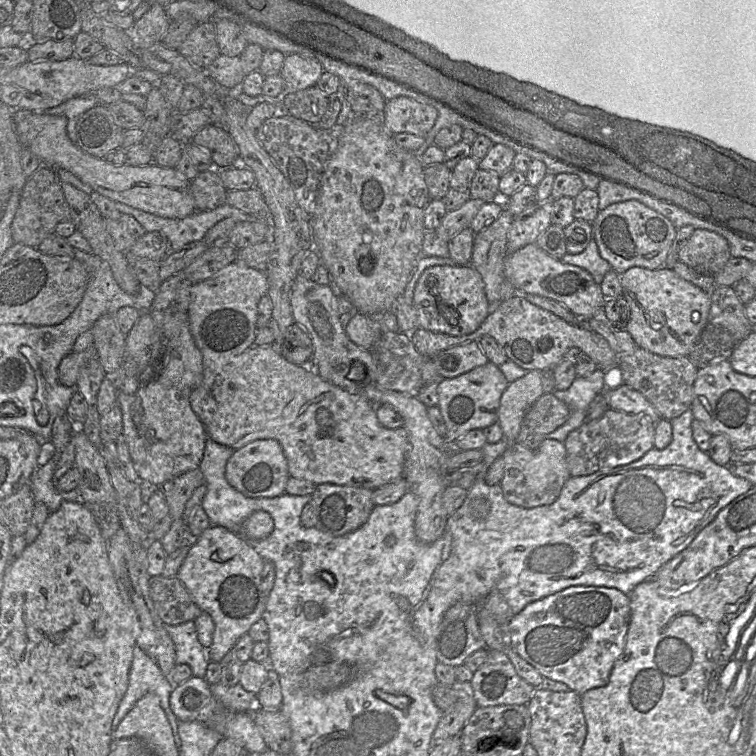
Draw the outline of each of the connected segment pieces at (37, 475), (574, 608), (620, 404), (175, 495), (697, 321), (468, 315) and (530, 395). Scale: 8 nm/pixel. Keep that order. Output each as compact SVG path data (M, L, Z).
M54 455L45 466L38 467L30 479L35 501L44 503L50 513L58 510L64 501L81 501L79 485L76 490L60 492L54 484L53 474L58 460L59 455Z
M571 586L533 601L513 615L506 626L506 646L513 648L543 677L560 681L581 696L590 689L608 684L613 666L625 648L629 621L629 595L611 587Z
M626 384L615 389L605 389L603 394L610 409L644 416L652 422L657 422L661 418L653 405L640 392Z
M200 468L185 472L167 481L162 488L173 520L183 519L187 501L196 488L204 483L204 476Z
M631 267L620 274L620 282L622 297L626 299L630 307L630 319L625 330L631 334L635 343L640 348L660 356L688 357L708 322L711 308L710 293L682 279L667 267L660 267L656 270Z
M472 265L432 266L421 275L414 293L413 305L418 314L418 326L434 332L461 336L473 333L491 312L481 274Z
M529 370L508 384L500 398L497 415L509 443L515 442L527 410L543 394L540 370Z

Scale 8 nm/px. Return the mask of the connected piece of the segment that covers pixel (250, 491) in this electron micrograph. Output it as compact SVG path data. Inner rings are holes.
M274 439L254 440L232 452L225 468L230 486L251 498L273 498L285 493L289 478L287 459L280 444Z

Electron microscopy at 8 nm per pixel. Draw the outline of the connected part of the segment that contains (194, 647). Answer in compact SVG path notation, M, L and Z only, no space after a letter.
M194 621L173 626L165 624L165 628L175 647L176 664L187 664L193 676L205 678L207 666L211 660L208 657L208 650L198 640Z

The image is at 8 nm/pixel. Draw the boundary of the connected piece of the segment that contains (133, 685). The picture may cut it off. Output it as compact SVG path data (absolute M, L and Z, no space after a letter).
M136 645L133 650L128 687L113 718L112 730L114 731L117 728L139 699L146 693L153 692L160 698L161 707L172 727L175 745L179 749L181 747L181 739L178 733L179 720L170 707L170 695L173 688L171 676L164 676L155 660Z

